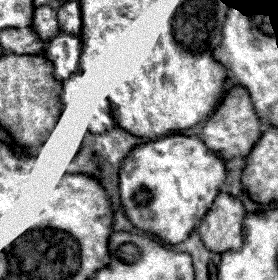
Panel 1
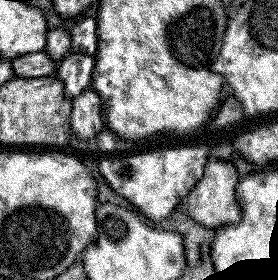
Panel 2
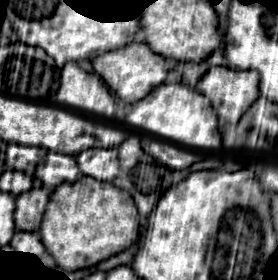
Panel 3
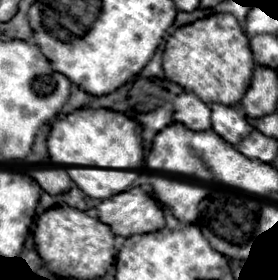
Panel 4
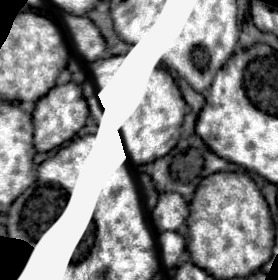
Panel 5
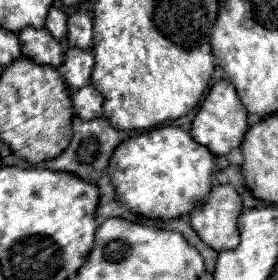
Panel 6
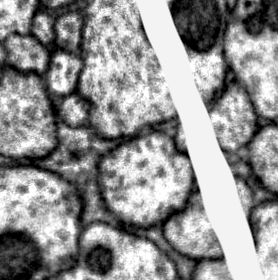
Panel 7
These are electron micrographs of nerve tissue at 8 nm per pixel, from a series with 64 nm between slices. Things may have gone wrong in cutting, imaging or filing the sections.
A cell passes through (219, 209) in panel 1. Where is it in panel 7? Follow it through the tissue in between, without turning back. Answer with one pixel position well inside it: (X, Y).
(193, 233)

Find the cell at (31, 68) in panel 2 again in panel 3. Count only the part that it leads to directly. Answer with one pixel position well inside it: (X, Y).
(30, 208)

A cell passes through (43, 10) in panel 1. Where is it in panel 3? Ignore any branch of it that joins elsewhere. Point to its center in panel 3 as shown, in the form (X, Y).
(11, 181)

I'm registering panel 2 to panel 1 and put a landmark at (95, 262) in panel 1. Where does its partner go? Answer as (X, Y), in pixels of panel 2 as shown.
(85, 240)

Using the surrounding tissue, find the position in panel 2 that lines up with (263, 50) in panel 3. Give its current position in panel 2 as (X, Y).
(266, 222)

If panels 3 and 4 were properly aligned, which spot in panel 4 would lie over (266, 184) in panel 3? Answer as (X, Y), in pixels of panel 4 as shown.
(34, 52)

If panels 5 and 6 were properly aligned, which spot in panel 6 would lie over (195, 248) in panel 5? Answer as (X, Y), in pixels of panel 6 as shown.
(56, 79)

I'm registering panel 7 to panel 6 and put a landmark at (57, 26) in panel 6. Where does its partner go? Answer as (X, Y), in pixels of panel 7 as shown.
(45, 30)

